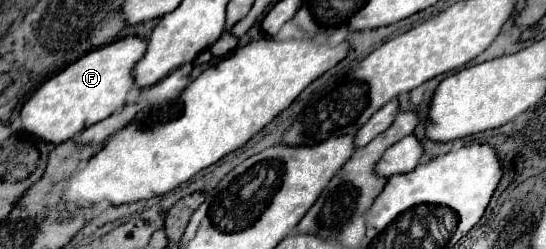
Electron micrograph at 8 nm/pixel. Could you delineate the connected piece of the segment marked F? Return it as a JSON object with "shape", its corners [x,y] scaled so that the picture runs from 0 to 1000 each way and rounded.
{"shape":[[[229,149],[192,189],[163,205],[156,229],[123,261],[90,309],[38,430],[38,526],[82,574],[115,574],[152,518],[196,478],[229,422],[233,373],[244,357],[240,277],[262,229],[266,165]]]}

